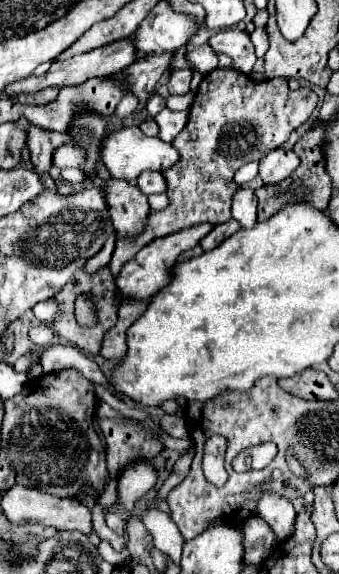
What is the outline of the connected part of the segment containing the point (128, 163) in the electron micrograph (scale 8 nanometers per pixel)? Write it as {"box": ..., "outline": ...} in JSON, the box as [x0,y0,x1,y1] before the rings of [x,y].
{"box":[100,126,178,182],"outline":[[[130,126],[130,128],[122,128],[118,132],[112,132],[112,134],[104,136],[104,140],[100,144],[100,158],[106,164],[106,168],[110,170],[112,178],[122,178],[122,180],[132,182],[144,170],[158,170],[158,172],[162,172],[164,168],[170,168],[172,164],[176,164],[178,154],[176,154],[176,148],[172,144],[166,144],[160,138],[144,136],[140,132],[140,128]]]}

